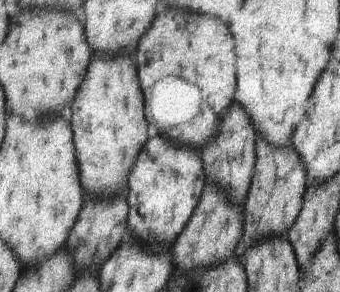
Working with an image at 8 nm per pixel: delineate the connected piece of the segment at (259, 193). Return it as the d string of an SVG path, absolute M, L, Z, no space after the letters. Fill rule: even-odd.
M262 135L256 138L256 145L258 145L256 171L245 203L244 237L235 252L236 261L240 261L242 265L252 245L264 239L288 236L288 232L296 225L300 213L303 212L304 196L307 193L307 169L294 146L270 145Z

